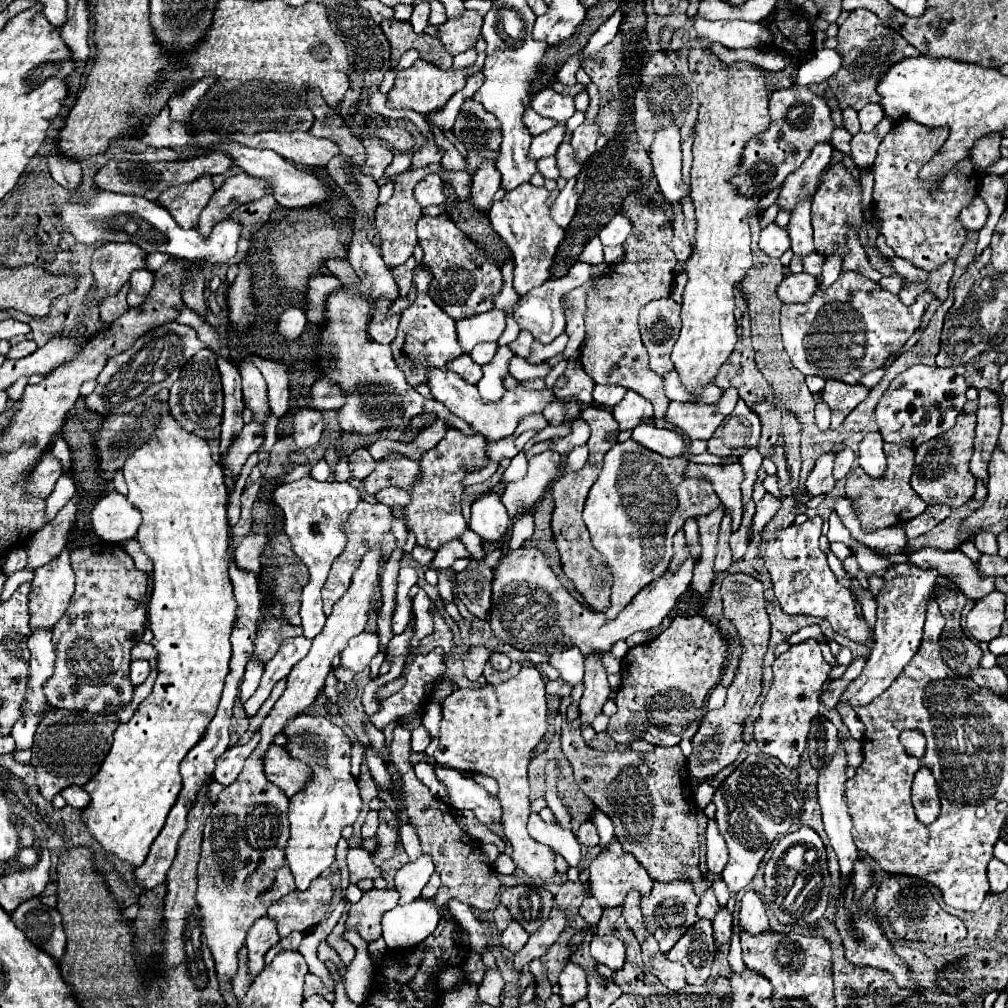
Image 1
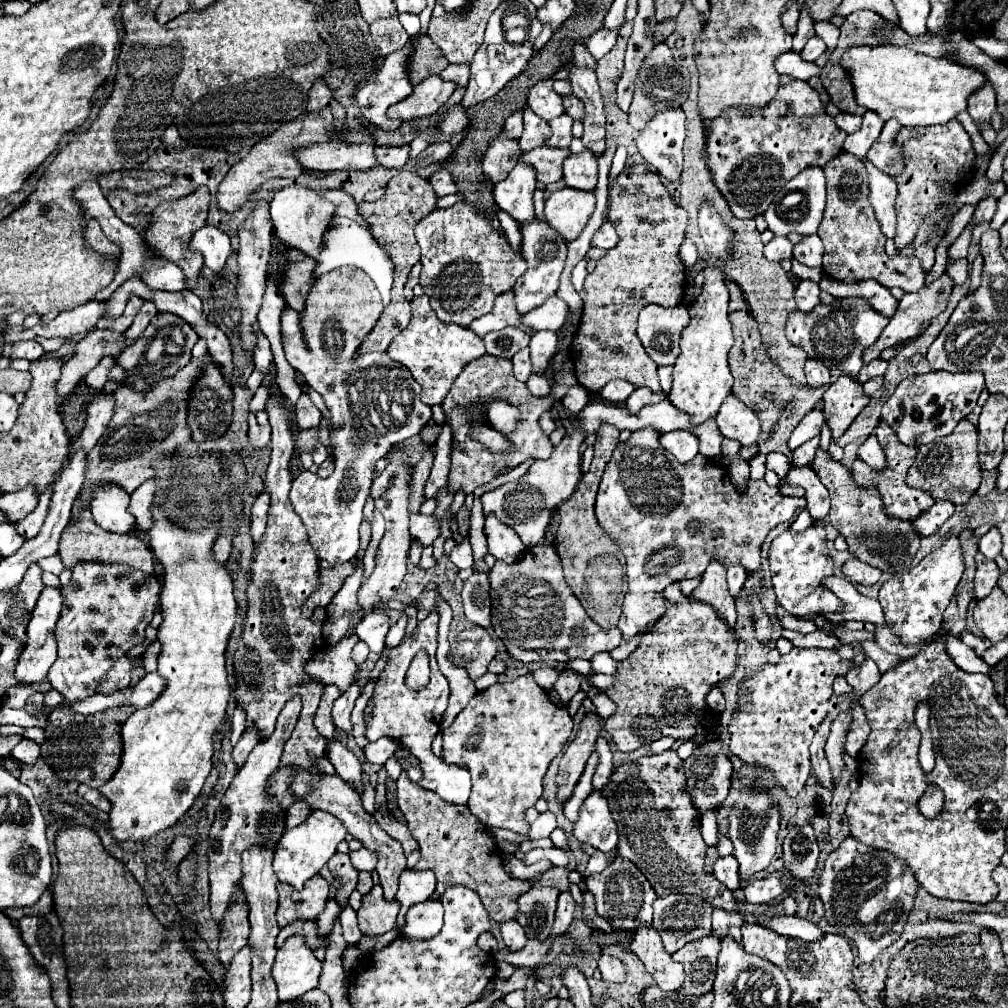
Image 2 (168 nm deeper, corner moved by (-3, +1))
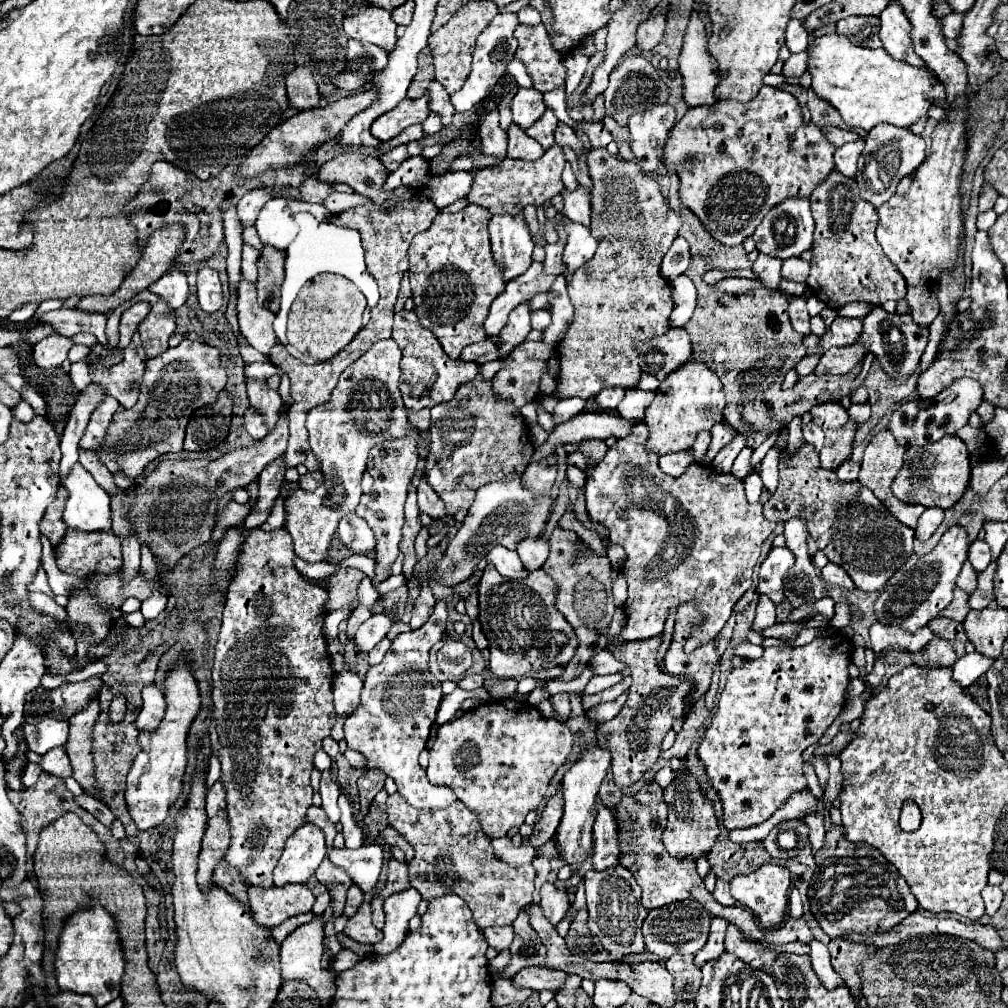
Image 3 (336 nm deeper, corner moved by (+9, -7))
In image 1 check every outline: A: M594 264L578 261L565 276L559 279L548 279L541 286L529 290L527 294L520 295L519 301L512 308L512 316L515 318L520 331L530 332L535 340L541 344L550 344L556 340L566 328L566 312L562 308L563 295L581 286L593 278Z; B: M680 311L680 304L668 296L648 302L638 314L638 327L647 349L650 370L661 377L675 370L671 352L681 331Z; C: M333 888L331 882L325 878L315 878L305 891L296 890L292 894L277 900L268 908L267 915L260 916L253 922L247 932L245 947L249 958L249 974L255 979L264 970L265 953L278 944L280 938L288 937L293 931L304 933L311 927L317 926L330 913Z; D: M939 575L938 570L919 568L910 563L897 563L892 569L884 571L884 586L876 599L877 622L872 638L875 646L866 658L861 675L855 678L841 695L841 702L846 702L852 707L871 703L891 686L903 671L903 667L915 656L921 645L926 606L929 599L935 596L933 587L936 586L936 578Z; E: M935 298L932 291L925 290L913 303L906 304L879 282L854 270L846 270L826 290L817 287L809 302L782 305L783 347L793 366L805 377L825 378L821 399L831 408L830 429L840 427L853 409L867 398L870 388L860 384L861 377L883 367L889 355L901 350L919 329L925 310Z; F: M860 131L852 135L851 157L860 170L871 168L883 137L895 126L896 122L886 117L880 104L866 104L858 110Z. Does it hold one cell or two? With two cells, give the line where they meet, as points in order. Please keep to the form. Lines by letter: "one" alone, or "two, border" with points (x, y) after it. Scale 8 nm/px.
A: one
B: one
C: two, border (267, 915), (276, 922), (276, 932), (280, 937)
D: one
E: two, border (825, 380), (832, 378), (839, 379), (845, 383), (859, 383)
F: two, border (885, 116), (872, 129), (860, 131)

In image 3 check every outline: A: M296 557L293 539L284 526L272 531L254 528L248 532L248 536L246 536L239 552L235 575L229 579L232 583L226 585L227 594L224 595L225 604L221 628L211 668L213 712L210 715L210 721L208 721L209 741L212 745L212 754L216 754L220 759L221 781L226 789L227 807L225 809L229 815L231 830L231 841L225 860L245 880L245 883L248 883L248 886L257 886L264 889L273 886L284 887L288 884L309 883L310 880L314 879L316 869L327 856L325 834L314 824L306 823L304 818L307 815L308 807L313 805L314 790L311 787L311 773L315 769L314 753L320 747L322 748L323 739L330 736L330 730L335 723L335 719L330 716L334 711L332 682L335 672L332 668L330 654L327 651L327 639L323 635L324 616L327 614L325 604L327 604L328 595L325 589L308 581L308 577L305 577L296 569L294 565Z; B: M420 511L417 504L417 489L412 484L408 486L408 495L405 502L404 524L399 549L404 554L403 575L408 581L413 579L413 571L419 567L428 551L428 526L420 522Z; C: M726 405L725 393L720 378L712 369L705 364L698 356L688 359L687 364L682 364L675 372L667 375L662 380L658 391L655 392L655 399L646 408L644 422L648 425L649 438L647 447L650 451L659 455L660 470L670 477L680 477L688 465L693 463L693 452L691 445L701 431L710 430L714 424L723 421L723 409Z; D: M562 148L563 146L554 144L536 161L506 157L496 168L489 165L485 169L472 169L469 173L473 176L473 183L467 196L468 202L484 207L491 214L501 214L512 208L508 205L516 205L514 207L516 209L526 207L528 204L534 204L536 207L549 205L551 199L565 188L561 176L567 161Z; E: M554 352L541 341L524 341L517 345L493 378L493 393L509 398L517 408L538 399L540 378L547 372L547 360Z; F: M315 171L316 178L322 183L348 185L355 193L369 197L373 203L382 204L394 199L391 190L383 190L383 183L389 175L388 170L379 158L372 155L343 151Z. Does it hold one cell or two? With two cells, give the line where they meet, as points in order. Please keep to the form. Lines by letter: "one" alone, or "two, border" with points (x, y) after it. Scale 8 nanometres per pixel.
A: two, border (305, 823), (284, 842), (282, 852), (272, 870), (274, 885)
B: two, border (422, 525), (413, 543), (416, 555), (416, 562), (414, 564), (416, 566)
C: two, border (690, 448), (666, 452), (659, 456)
D: one
E: one
F: one

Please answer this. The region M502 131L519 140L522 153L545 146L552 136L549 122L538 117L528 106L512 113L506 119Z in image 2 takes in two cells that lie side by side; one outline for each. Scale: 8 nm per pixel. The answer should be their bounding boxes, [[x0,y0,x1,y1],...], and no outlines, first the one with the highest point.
[[518,106,552,152],[502,110,523,138]]

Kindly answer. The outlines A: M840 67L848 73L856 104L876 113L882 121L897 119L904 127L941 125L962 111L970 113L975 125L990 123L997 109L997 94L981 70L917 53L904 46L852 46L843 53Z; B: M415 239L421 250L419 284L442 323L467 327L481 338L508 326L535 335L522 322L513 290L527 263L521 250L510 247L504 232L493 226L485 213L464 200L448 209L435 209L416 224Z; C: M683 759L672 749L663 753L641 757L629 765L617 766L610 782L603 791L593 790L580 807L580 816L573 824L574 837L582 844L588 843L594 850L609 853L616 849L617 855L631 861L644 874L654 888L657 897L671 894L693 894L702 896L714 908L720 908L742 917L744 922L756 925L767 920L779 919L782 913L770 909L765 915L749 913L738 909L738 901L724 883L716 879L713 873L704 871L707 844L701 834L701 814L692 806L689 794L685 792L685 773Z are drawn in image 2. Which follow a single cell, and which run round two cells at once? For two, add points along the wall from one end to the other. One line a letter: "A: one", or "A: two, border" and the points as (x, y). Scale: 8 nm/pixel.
A: two, border (987, 80), (967, 97), (967, 110)
B: two, border (512, 289), (509, 288), (502, 292), (493, 301), (491, 308), (476, 318), (469, 327)
C: two, border (603, 791), (603, 796), (616, 825), (617, 842), (615, 848)

